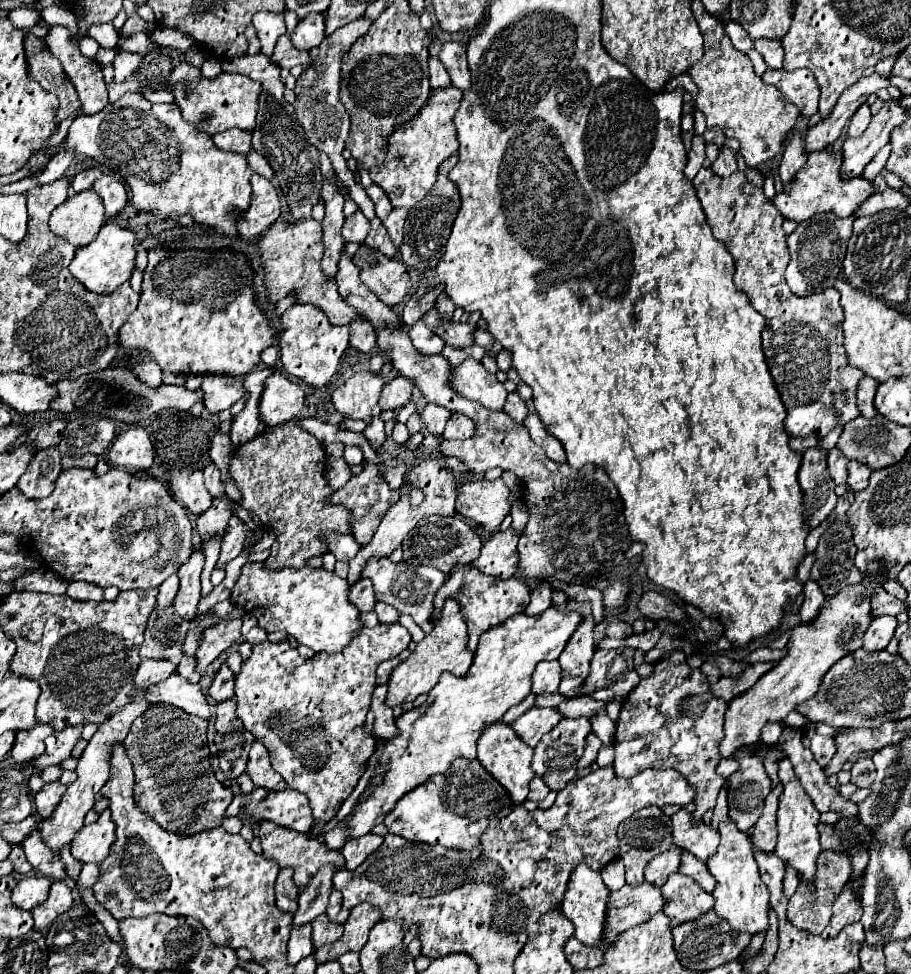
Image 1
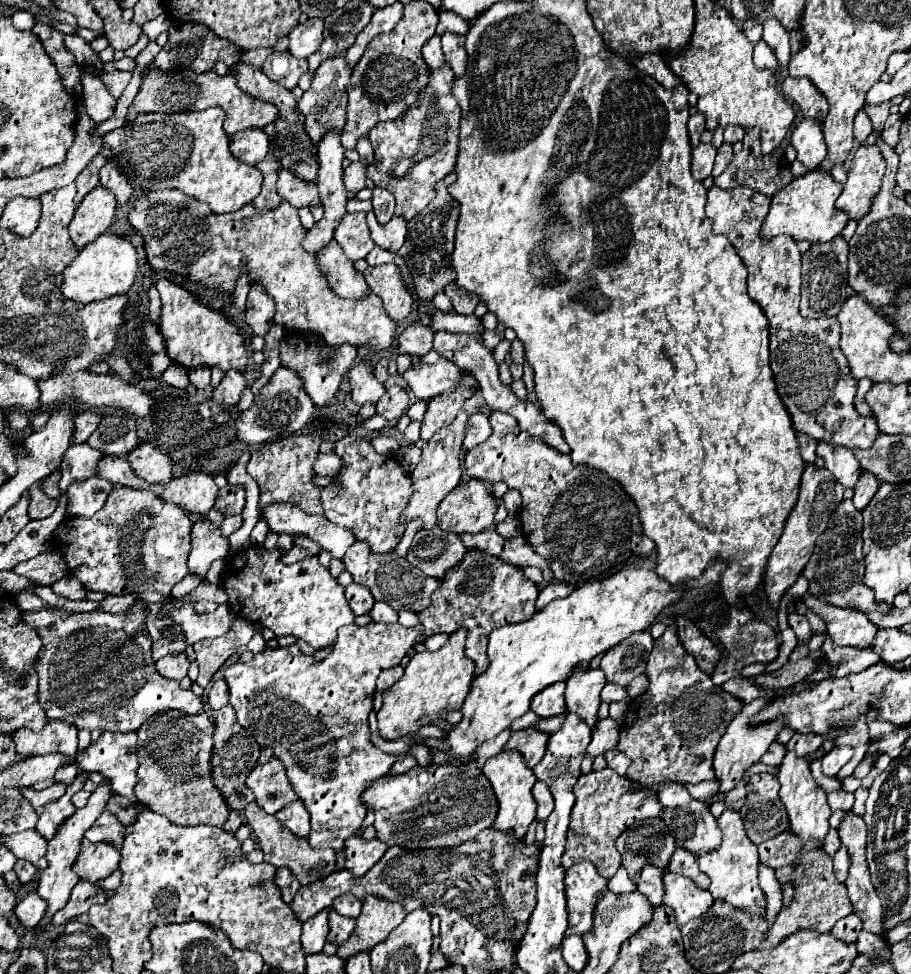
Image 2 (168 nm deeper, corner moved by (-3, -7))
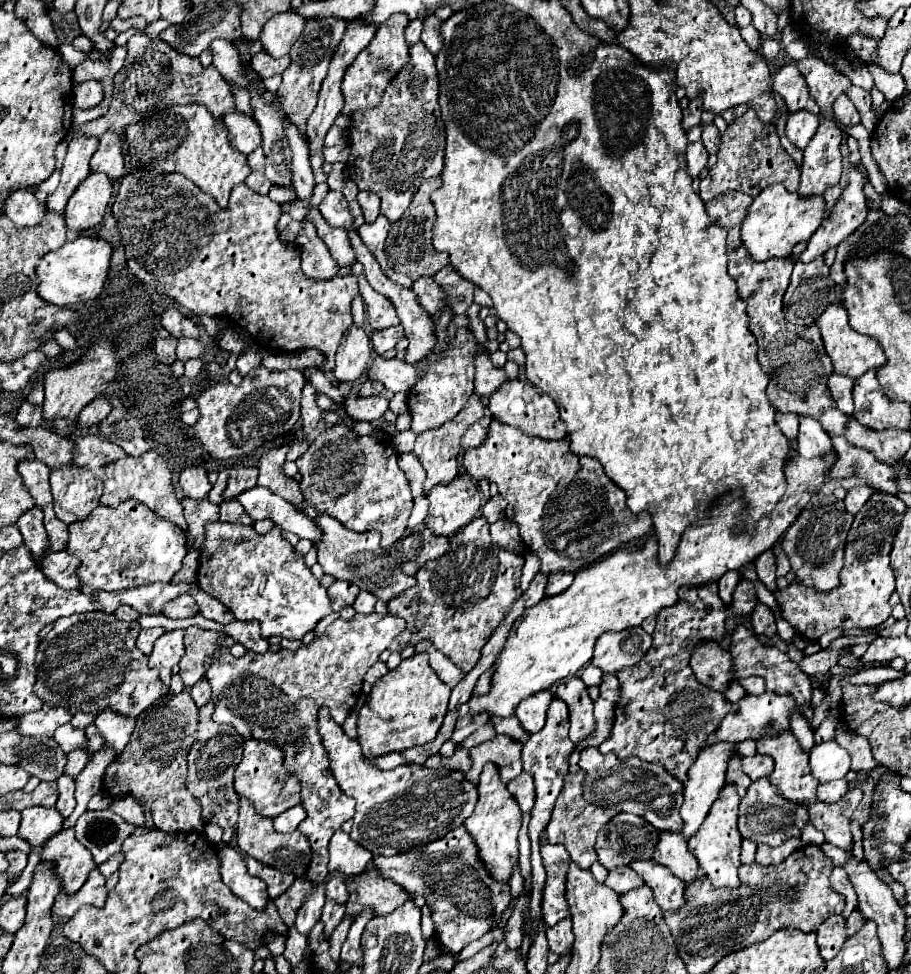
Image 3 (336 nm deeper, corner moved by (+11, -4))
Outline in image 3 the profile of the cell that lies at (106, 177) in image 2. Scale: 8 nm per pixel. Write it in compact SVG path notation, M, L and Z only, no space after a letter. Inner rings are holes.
M106 132L100 138L100 146L90 160L90 168L94 172L106 174L110 180L118 180L124 176L124 158L120 148L120 134Z

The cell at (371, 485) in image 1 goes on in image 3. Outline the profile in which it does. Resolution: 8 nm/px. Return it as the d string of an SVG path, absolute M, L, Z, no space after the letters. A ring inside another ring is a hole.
M334 424L326 428L322 434L312 438L310 448L306 454L302 454L296 464L302 476L300 490L304 494L304 500L320 514L328 514L336 518L344 528L354 532L368 532L378 530L382 534L382 548L390 548L406 530L406 522L412 510L412 494L410 484L404 472L398 468L398 452L386 442L378 442L370 436L358 436L344 424ZM344 448L354 448L354 452L348 454L348 460L344 460Z

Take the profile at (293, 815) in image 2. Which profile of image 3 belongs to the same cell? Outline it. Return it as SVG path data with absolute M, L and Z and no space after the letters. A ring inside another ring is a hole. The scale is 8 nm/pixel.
M294 806L284 810L282 814L278 814L276 818L272 818L274 830L276 832L294 832L298 828L298 824L302 822L302 818L306 818L306 812L302 810L302 806Z

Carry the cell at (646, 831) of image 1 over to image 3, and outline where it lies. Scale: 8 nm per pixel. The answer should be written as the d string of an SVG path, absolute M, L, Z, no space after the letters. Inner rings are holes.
M622 812L598 832L598 862L606 870L612 870L636 860L650 860L656 850L658 836L660 832L650 822Z

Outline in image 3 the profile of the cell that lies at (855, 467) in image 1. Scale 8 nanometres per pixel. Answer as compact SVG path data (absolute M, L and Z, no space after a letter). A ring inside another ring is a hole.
M856 486L856 488L850 488L850 490L846 492L846 498L844 498L846 510L848 510L850 514L856 514L856 512L864 506L864 502L870 498L870 494L872 494L872 490L870 490L868 486Z

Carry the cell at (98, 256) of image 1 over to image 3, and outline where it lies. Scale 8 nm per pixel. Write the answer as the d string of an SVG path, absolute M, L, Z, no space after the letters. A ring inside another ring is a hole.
M78 236L74 242L66 242L60 250L48 252L38 268L36 274L40 278L38 294L52 304L58 306L74 306L78 302L94 300L102 294L108 270L112 260L112 244L102 238L90 238L90 236Z

